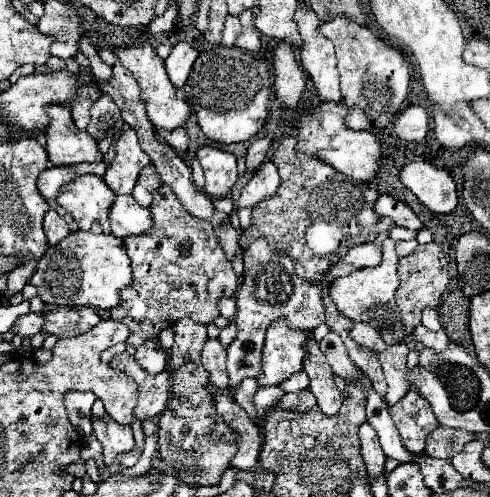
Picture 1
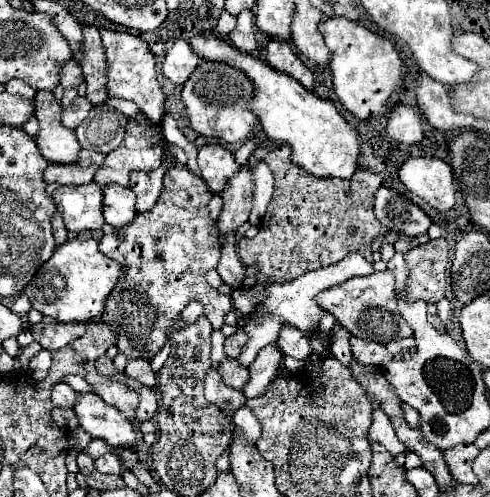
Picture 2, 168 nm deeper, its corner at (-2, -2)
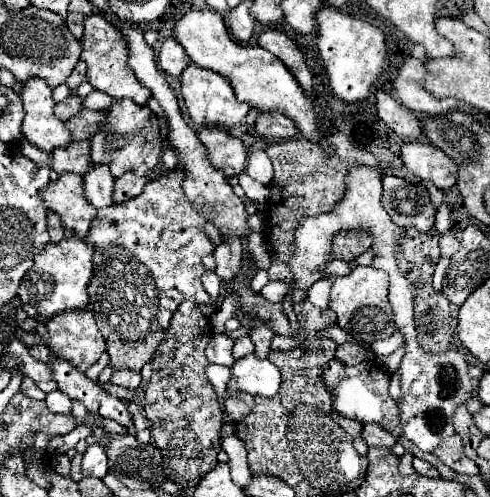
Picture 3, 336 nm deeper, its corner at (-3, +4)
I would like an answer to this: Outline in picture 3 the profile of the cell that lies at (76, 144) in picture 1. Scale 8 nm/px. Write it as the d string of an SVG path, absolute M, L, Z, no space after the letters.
M31 77L23 83L21 91L23 101L23 137L39 147L45 153L51 153L57 147L67 147L71 141L71 133L63 121L53 115L55 101L51 97L51 89L39 77Z

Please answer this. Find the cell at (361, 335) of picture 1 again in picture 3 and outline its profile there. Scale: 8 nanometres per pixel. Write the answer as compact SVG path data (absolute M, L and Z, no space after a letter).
M343 343L343 345L339 345L337 351L335 351L335 359L341 361L341 363L345 363L345 365L357 365L357 363L361 363L361 361L365 359L365 353L367 353L367 351L369 351L369 349L363 347L363 345Z

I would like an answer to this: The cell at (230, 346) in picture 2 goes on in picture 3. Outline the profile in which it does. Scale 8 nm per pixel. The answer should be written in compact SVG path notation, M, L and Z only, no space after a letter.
M245 335L245 337L235 341L235 345L233 345L233 359L239 361L241 357L245 357L249 353L253 353L253 341L249 339L249 335Z

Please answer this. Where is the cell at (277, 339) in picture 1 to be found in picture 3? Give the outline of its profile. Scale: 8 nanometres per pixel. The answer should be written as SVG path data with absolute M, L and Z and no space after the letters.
M247 355L239 361L235 361L235 365L231 367L231 379L227 383L227 393L249 393L249 395L259 395L259 397L273 397L279 391L279 383L281 383L281 373L279 369L269 363L267 359L259 359L257 355Z

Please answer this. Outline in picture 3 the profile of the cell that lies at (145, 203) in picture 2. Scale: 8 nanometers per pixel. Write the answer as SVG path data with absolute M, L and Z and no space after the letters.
M125 173L123 177L115 179L115 187L113 187L115 203L125 203L125 201L137 197L143 191L145 183L147 183L147 179L139 177L135 173Z

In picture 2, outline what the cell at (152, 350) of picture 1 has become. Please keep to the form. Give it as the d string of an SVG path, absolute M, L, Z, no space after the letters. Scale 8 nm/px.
M132 359L132 361L128 361L124 371L128 377L140 381L146 387L154 387L154 383L156 383L156 373L148 359Z

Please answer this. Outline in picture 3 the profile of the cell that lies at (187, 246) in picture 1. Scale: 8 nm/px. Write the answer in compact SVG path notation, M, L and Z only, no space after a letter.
M173 169L167 177L149 181L143 193L133 201L99 209L87 237L83 239L95 249L93 277L89 281L89 303L93 307L97 327L105 337L109 365L113 369L141 371L141 367L151 361L157 345L163 341L175 309L187 299L195 301L197 305L209 303L209 295L201 285L201 275L205 271L201 257L213 253L213 243L203 231L207 219L187 201L183 193L183 179L183 171Z

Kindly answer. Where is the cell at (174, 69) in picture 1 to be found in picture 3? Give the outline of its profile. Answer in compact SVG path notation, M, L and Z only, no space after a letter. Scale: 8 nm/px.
M167 37L161 45L157 61L159 61L161 71L169 75L181 75L181 71L189 65L189 55L173 37Z

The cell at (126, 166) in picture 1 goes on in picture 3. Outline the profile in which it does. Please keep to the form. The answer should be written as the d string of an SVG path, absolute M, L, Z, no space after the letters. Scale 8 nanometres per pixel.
M115 99L107 111L107 117L109 121L105 121L105 129L97 131L91 139L93 165L107 165L115 179L127 171L135 171L141 175L151 171L161 157L157 115L147 105L137 105L129 99Z

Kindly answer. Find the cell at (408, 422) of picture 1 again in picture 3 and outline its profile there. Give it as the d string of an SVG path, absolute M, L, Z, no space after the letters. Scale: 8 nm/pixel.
M363 425L361 429L363 433L363 441L369 445L369 447L387 447L391 449L397 441L393 439L393 435L385 429L381 429L379 425Z

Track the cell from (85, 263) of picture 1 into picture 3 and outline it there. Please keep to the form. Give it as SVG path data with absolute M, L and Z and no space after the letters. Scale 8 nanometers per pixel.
M79 237L63 239L61 243L45 245L43 253L35 257L35 265L25 273L21 285L17 289L17 297L21 303L35 305L37 313L43 317L53 317L63 311L85 309L89 303L87 283L93 275L93 247L83 243Z

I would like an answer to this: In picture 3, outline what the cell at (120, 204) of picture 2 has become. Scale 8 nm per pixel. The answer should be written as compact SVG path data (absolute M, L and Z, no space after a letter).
M91 165L89 173L83 175L83 193L87 201L93 203L93 207L97 209L113 205L113 197L111 197L113 185L115 185L115 179L109 167L105 165Z

